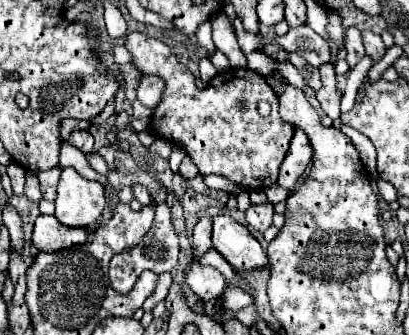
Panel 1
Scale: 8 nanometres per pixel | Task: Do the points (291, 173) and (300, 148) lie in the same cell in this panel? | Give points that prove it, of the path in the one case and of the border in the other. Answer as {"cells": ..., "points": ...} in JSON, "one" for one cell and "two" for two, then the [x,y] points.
{"cells":"one","points":[[292,161]]}

